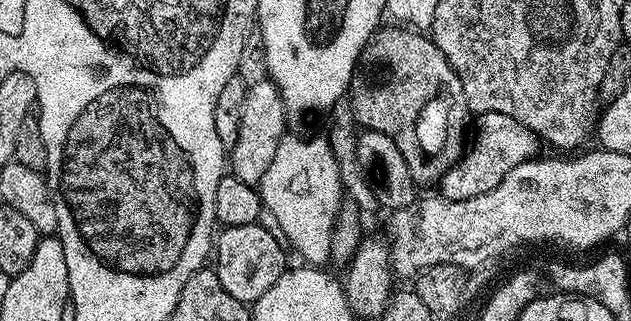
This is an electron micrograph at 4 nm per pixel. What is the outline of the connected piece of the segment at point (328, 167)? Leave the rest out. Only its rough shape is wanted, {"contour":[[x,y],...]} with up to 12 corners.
{"contour":[[285,133],[263,206],[308,265],[332,257],[342,203],[327,138]]}

